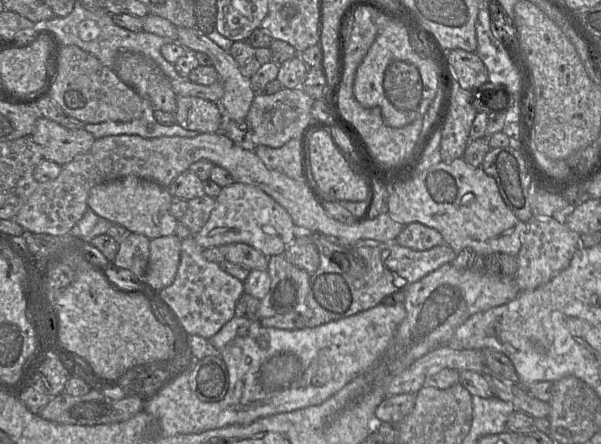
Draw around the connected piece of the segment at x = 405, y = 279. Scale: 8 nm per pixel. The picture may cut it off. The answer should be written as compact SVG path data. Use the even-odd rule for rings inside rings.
M310 233L311 239L318 248L320 264L310 275L309 291L303 304L293 311L261 319L261 325L284 330L298 330L315 327L327 322L349 317L361 311L368 310L382 303L383 299L399 290L406 290L411 284L421 280L429 273L444 264L451 263L456 253L447 244L443 243L424 251L416 251L400 246L396 241L376 242L373 240L357 241L355 244L339 245L339 241L320 233ZM340 255L348 260L348 266L340 266L334 256Z

